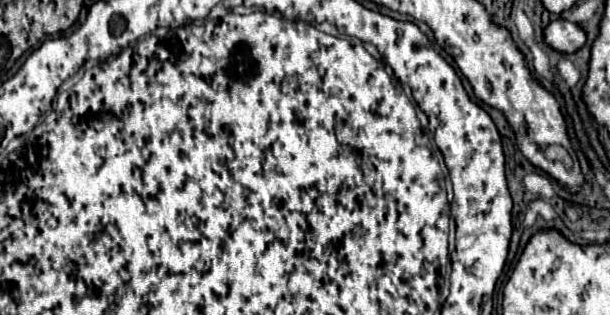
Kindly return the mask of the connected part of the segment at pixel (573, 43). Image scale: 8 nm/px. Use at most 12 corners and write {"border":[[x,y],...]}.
{"border":[[553,20],[543,30],[545,42],[561,54],[585,44],[575,22]]}

